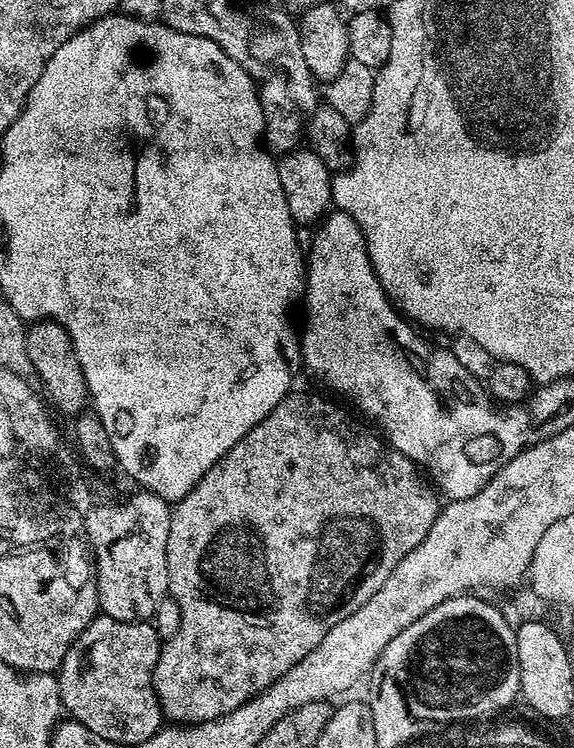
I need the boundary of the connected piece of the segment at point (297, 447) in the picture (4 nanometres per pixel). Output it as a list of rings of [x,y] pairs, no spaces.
[[[289,391],[282,402],[278,402],[278,406],[274,406],[274,410],[270,410],[270,414],[266,414],[266,418],[262,418],[262,422],[258,422],[258,426],[254,426],[246,438],[242,438],[242,442],[235,444],[221,460],[214,462],[214,466],[206,470],[203,480],[197,482],[184,500],[175,501],[172,509],[170,538],[166,538],[168,596],[178,602],[182,610],[182,626],[174,638],[161,643],[152,685],[160,700],[163,719],[173,725],[217,720],[265,692],[275,680],[302,662],[302,658],[306,658],[306,654],[310,654],[310,650],[314,650],[318,642],[326,638],[335,624],[354,614],[354,610],[366,606],[366,602],[370,602],[370,598],[382,590],[382,582],[386,582],[386,578],[390,578],[390,574],[396,571],[398,562],[402,562],[410,550],[414,550],[428,537],[430,526],[434,526],[440,513],[441,497],[415,462],[385,443],[371,427],[363,428],[358,421],[351,420],[338,405],[320,396],[296,391]]]

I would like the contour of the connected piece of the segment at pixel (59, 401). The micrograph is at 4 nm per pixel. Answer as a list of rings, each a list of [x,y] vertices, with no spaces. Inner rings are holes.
[[[55,320],[29,323],[26,328],[26,352],[30,354],[35,379],[44,383],[43,395],[53,409],[56,407],[62,415],[75,418],[89,407],[86,374],[82,374],[82,362],[78,362],[74,342],[70,342],[70,334],[66,334],[64,327]]]

